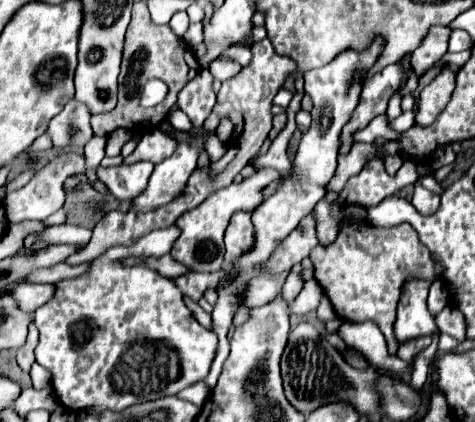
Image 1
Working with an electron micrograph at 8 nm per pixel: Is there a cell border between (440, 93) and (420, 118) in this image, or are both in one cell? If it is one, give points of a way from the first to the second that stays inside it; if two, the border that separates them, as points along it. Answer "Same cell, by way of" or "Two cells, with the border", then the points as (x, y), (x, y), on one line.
Same cell, by way of (432, 93)

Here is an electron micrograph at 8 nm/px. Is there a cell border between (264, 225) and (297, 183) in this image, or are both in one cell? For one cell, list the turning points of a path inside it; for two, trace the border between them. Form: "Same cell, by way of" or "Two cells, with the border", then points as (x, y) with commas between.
Same cell, by way of (285, 207)

